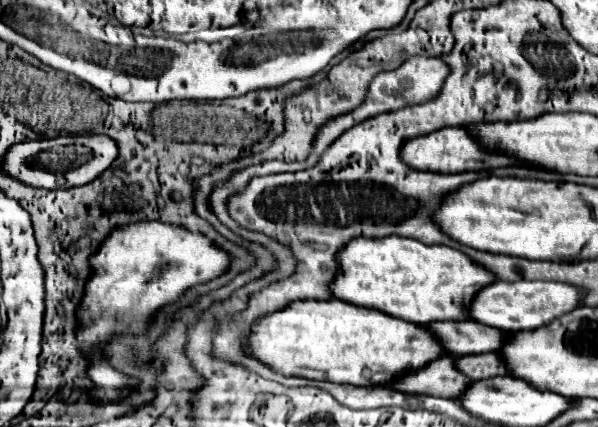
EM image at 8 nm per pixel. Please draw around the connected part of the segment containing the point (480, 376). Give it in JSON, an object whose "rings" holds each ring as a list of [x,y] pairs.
{"rings":[[[468,354],[456,358],[456,370],[470,380],[484,380],[488,376],[506,376],[504,362],[498,354]]]}

